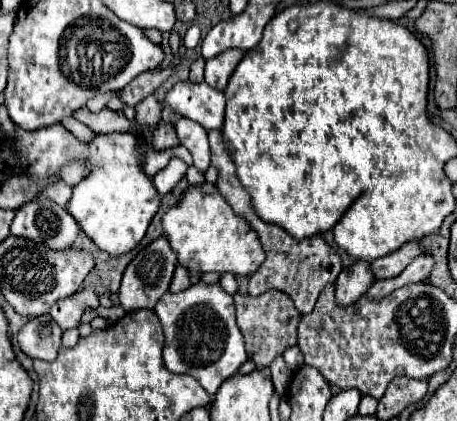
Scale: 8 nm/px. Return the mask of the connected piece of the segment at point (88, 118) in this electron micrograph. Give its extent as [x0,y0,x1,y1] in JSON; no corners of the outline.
[73,107,135,133]

